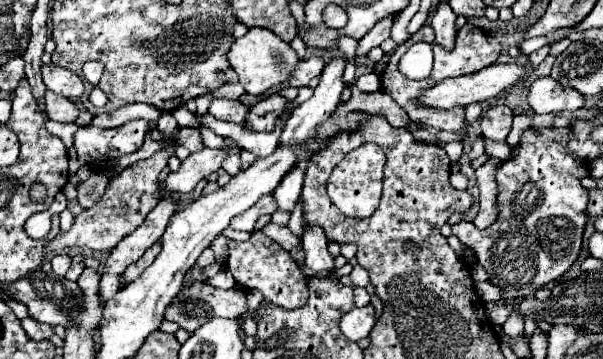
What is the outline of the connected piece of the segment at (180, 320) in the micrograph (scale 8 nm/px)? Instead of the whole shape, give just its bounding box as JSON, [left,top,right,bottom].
[165,282,247,334]

